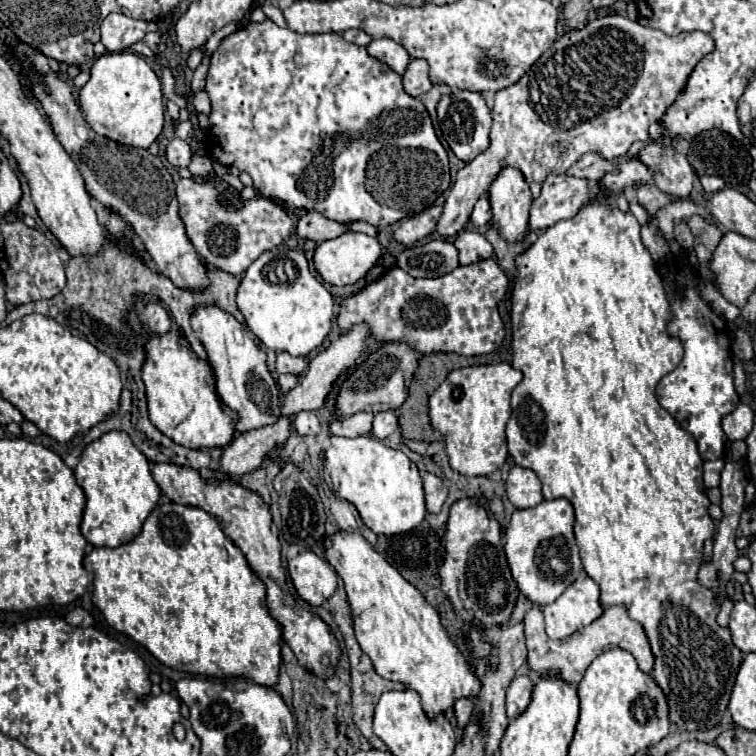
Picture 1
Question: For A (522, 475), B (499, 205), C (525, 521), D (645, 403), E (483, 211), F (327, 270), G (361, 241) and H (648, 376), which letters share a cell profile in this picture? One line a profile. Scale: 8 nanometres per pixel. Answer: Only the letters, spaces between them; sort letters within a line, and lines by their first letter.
A
B
C
D H
E
F G

